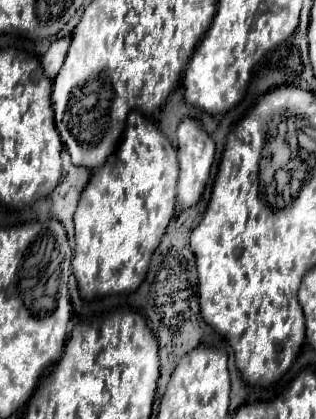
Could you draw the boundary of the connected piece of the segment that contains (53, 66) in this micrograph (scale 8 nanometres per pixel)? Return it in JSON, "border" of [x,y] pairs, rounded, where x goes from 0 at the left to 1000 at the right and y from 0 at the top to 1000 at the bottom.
{"border":[[[180,93],[161,103],[155,122],[136,131],[130,155],[136,155],[136,169],[155,189],[174,189],[180,174],[193,169],[193,155],[212,131],[212,112],[218,112],[218,93]]]}

